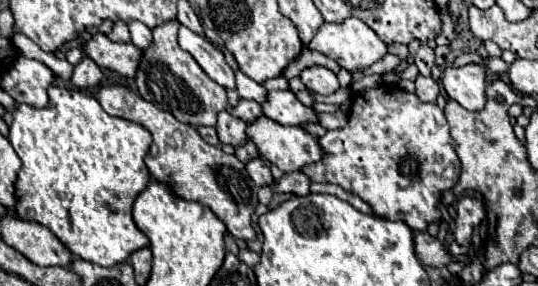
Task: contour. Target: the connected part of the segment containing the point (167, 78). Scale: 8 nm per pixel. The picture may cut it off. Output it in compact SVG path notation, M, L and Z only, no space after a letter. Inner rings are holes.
M178 21L164 23L156 27L152 45L142 51L142 59L136 71L136 85L142 99L160 105L160 109L172 113L178 121L188 125L216 125L216 115L226 109L226 89L222 85L216 85L210 77L204 77L204 71L184 49L180 49L176 41L178 33Z

